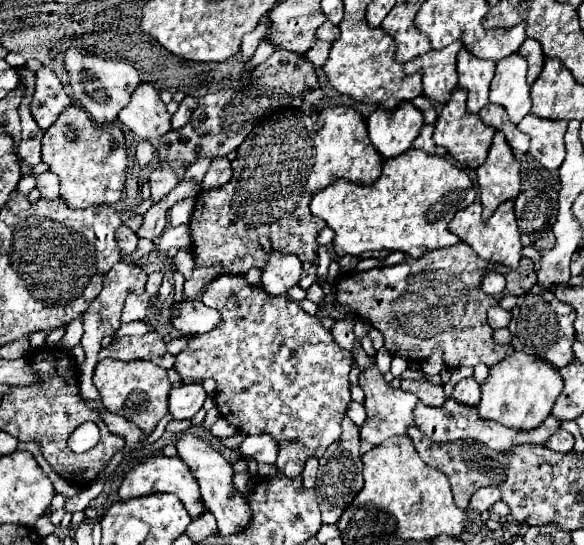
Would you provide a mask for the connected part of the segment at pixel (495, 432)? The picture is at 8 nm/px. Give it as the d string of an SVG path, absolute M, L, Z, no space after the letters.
M448 398L446 404L442 404L440 408L430 408L424 406L422 402L414 409L415 425L420 428L426 436L430 436L436 444L444 444L444 442L456 442L456 440L466 440L466 442L480 442L484 446L488 446L490 450L496 452L510 452L514 446L518 444L536 444L536 446L546 446L548 438L556 432L558 424L554 416L548 416L538 428L526 430L526 432L518 432L514 428L508 428L504 424L498 424L494 420L484 420L478 414L476 406L468 406L462 404L454 398Z

